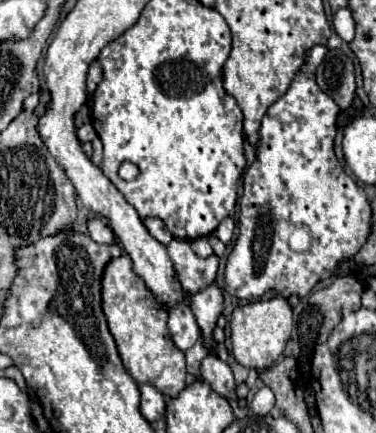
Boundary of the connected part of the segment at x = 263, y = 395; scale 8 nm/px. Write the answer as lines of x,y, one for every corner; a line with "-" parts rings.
268,386
260,388
260,390
254,394
250,408
252,408
254,414
258,414
258,416
266,416
266,414
274,408
274,394
272,394
272,390
270,390

